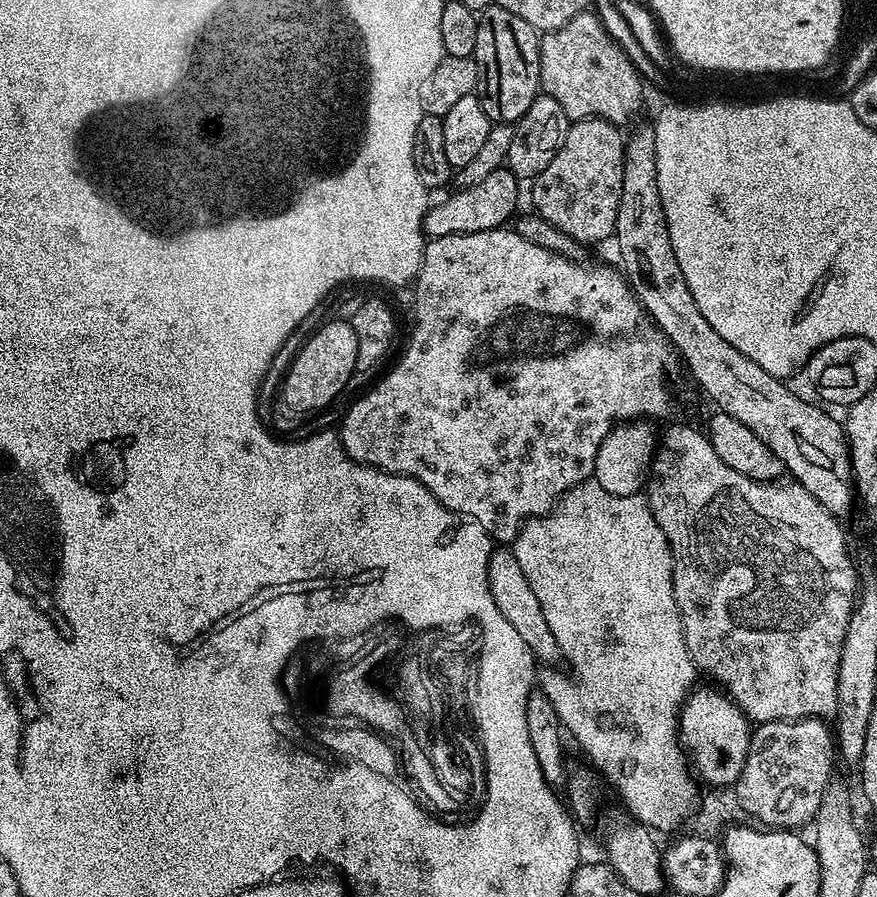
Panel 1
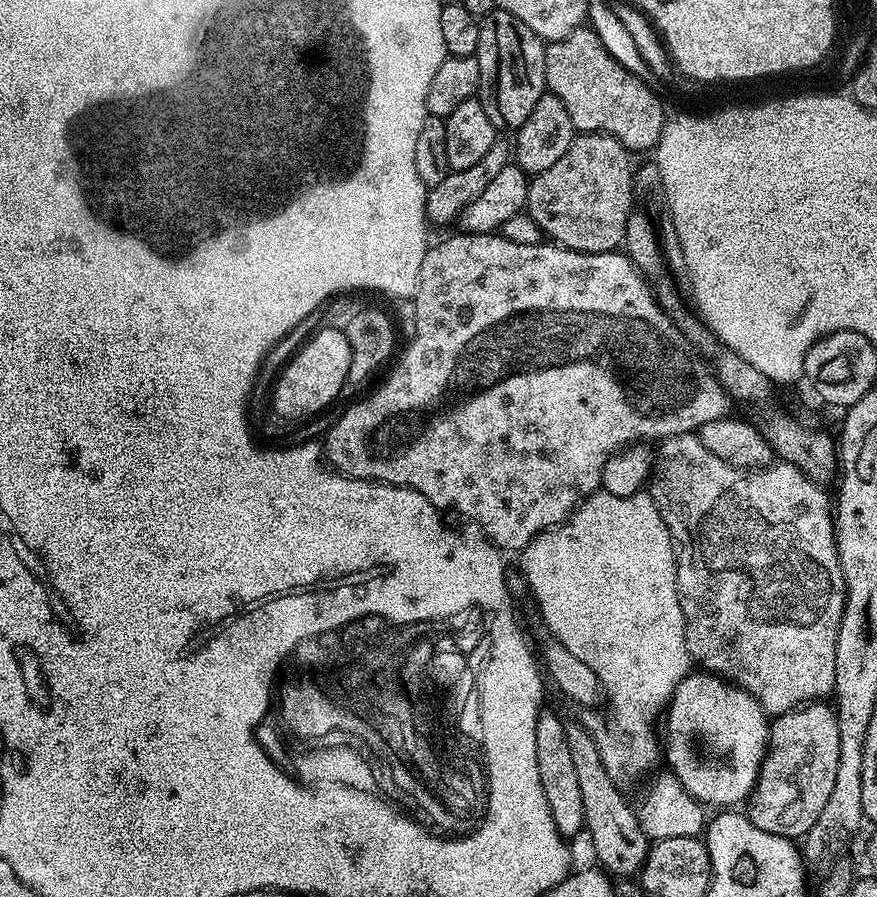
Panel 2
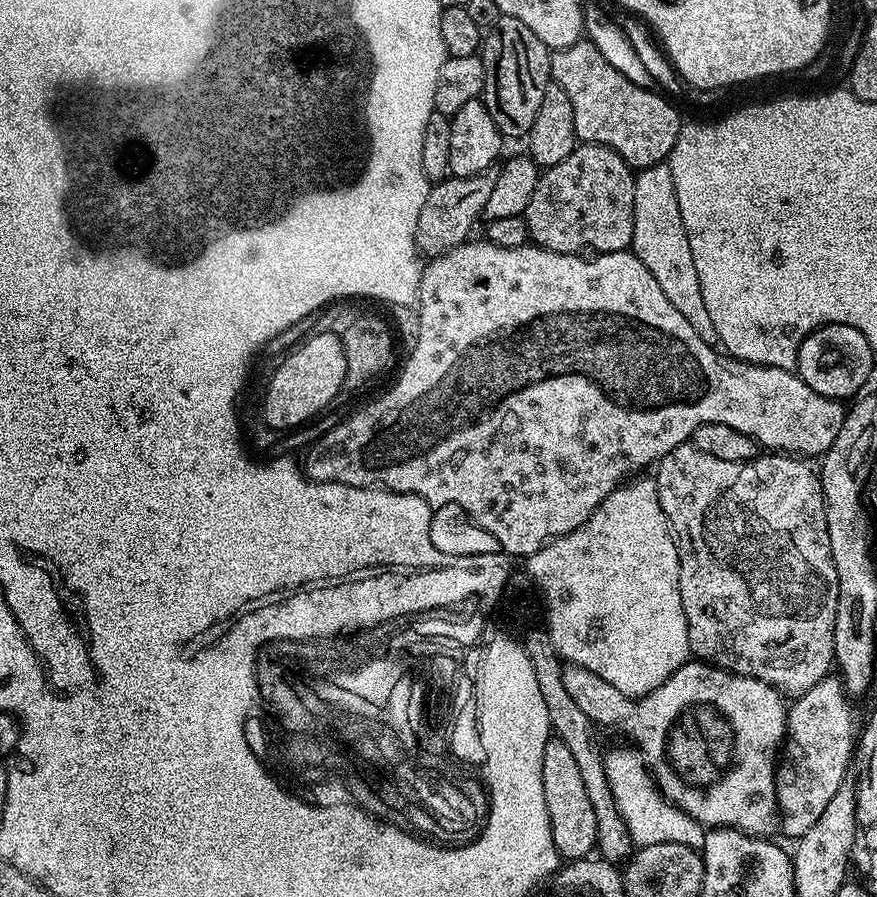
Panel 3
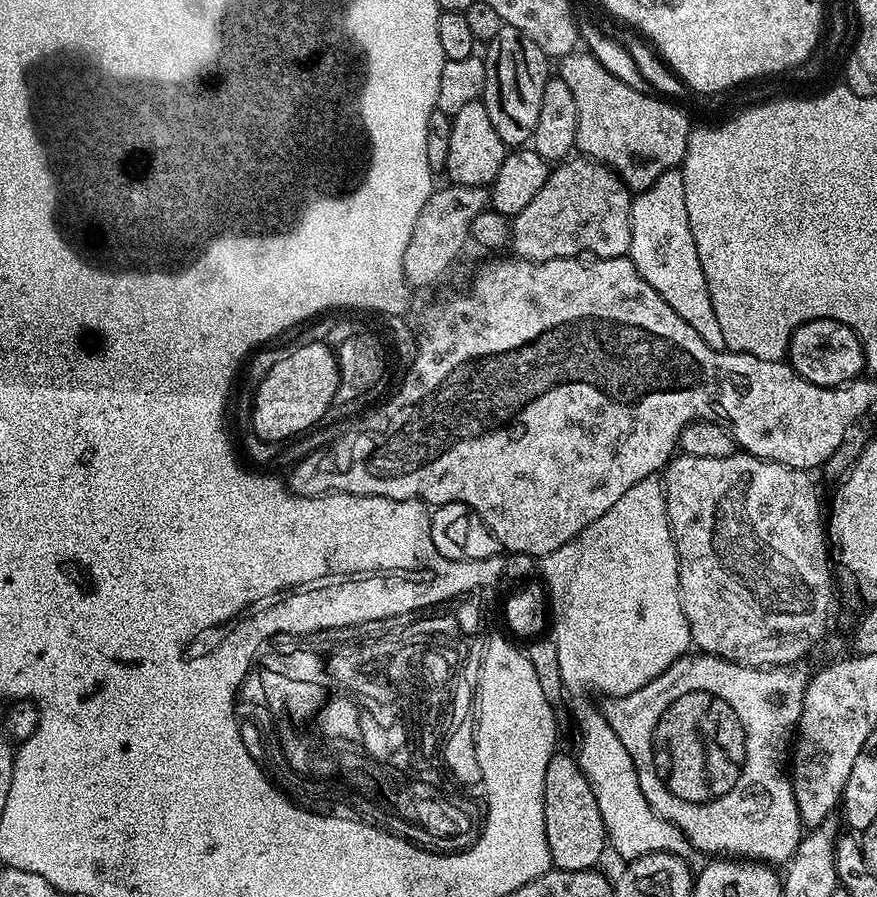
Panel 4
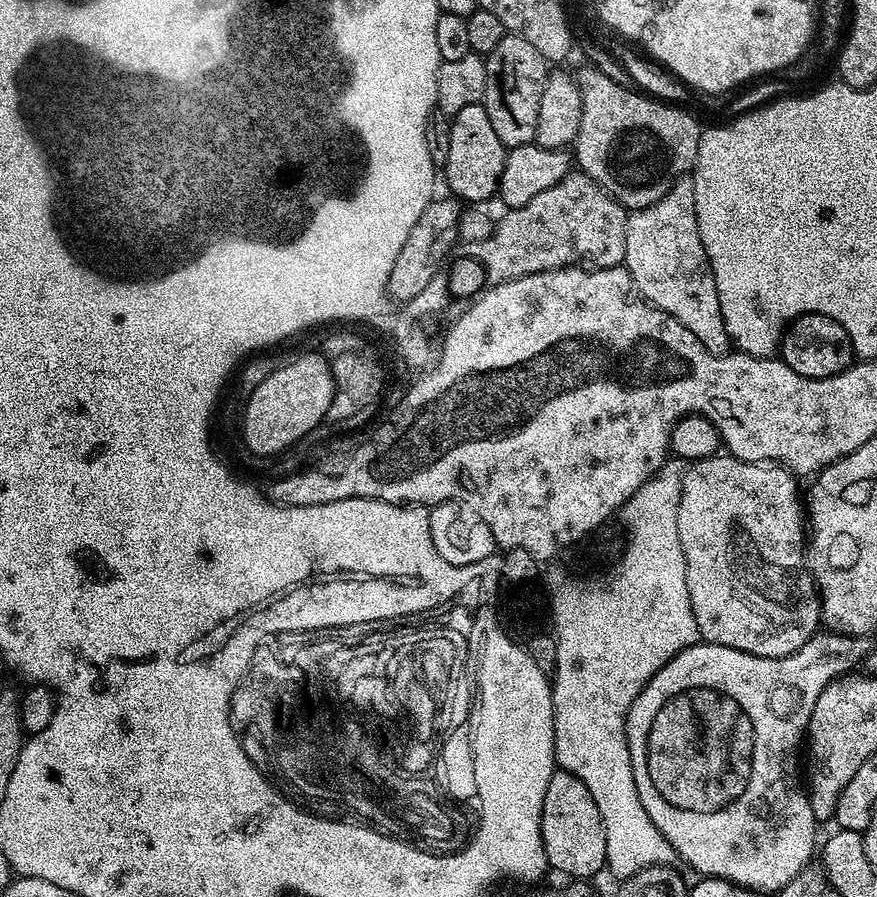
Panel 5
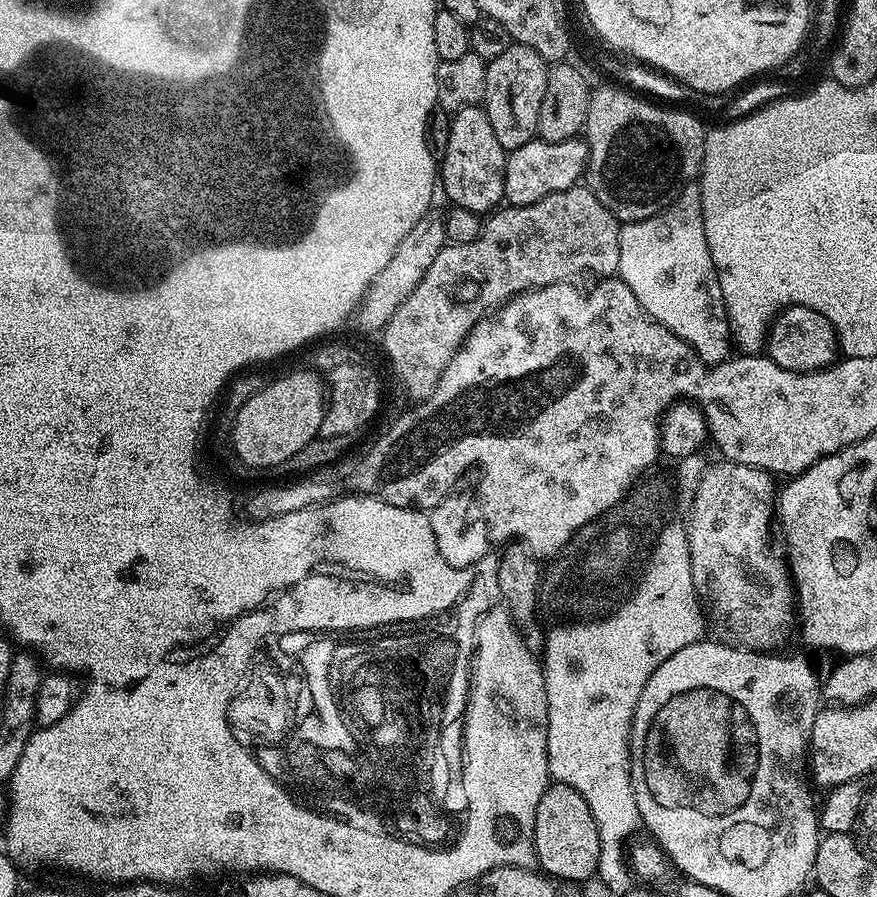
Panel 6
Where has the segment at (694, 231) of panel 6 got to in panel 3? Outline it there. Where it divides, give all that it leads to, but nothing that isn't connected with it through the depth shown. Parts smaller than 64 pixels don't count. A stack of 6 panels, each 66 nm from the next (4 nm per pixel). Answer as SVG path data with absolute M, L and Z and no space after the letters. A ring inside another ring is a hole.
M667 163L655 164L636 172L634 182L634 234L630 249L634 255L654 274L662 294L670 298L673 306L694 326L694 334L702 342L715 345L718 330L706 311L702 299L702 282L698 282L698 269L694 266L694 254L690 254L690 238L686 238L686 226L682 226L682 210L678 210L678 194L674 192L674 176Z

